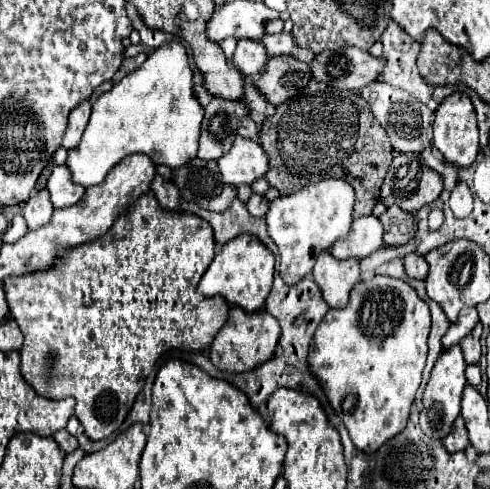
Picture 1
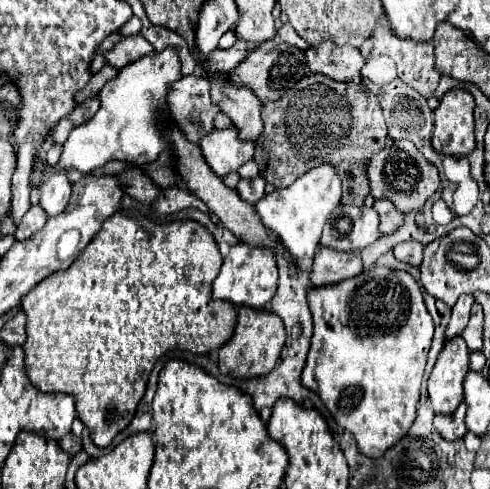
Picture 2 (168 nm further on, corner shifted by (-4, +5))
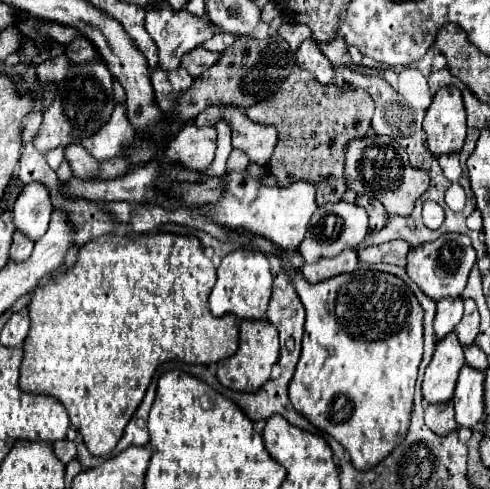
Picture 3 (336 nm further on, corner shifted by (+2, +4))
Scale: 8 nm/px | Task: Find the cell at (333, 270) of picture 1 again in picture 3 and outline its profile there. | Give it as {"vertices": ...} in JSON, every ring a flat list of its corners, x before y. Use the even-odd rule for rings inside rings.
{"vertices":[[346,249,336,257,320,259,316,263,306,263,302,267,302,275,310,283,320,283,320,281,326,281,330,277,336,277,336,275,342,275,342,273,350,273,350,271,356,269,356,265,358,265,356,251]]}

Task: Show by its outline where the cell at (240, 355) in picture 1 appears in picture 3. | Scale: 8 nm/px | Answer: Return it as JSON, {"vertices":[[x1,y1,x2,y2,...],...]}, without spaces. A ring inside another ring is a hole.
{"vertices":[[242,321,240,323,240,345,238,351,218,363,218,381,240,393,254,393,268,379,272,365,278,361,278,331,268,321]]}

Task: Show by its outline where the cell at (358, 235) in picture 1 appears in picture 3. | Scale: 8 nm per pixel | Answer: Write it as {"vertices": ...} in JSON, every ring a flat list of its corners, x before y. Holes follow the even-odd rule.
{"vertices":[[336,201,336,203,326,203,316,209,312,215,312,221,308,225,308,233,304,241,300,243,298,253,304,257,304,261,318,261,320,257,334,257,344,249,356,249,364,237,368,235,368,215,362,207,346,201],[312,225,312,231,310,231]]}

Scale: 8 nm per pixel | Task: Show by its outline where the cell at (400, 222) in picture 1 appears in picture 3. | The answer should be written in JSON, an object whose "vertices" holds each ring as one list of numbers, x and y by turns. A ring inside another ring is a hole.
{"vertices":[[358,195,354,203,356,205,362,205,366,209,366,213,370,217,370,229,372,231,378,231,378,229,384,227,384,221,388,219,388,215,386,215,384,207,380,205,380,201,376,201,376,199,368,197,368,195]]}

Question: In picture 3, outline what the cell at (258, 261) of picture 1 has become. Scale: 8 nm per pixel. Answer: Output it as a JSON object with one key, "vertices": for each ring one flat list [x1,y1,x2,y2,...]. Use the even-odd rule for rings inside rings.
{"vertices":[[238,249,228,253,218,267,218,281,210,293,210,309,216,317,232,313,238,319,250,319,250,321,262,319,268,309,270,295,272,295,272,273,268,257,258,251]]}

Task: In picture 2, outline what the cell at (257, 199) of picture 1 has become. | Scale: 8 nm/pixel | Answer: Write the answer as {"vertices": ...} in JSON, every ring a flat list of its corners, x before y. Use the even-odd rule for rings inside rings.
{"vertices":[[262,176,254,178,254,180,240,180,238,186,236,186,236,192,240,194,240,198,248,204,256,204,262,196,264,196,264,186,266,182,262,180]]}

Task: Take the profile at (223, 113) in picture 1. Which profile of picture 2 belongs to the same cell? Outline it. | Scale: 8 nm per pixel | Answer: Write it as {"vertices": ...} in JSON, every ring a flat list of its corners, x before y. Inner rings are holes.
{"vertices":[[198,74,182,76,174,88,170,88,168,100,176,126,198,146,198,140,214,130,214,116,220,114,220,108,212,104,208,92,204,92,204,78]]}

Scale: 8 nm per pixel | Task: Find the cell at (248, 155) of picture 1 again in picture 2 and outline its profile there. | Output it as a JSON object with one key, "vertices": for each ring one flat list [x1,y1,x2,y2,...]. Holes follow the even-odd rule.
{"vertices":[[214,130,200,142,200,150,212,168,212,172,224,178,230,172,238,172,240,166,254,158,254,142,242,140,238,130]]}

